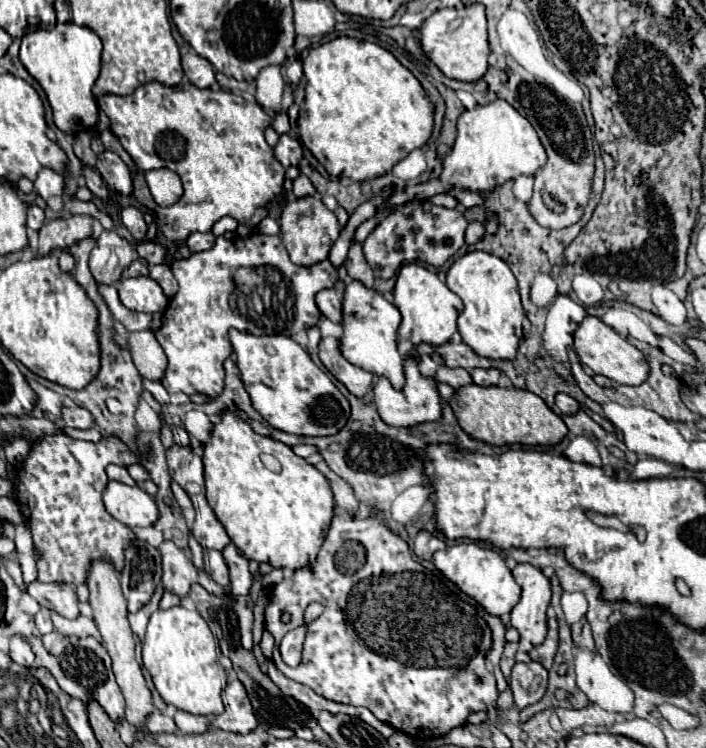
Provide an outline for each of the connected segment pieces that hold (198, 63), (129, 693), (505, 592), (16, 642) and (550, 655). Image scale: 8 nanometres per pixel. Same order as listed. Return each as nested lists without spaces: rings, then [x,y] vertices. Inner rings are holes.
[[[188,52],[182,56],[182,68],[186,78],[198,88],[210,88],[212,84],[216,84],[214,66],[196,52]]]
[[[92,560],[90,564],[90,572],[88,572],[88,602],[92,606],[94,612],[94,622],[102,634],[102,644],[106,646],[106,650],[110,652],[112,658],[112,670],[116,674],[116,682],[126,698],[126,714],[124,718],[130,722],[132,730],[142,730],[146,716],[154,710],[152,706],[152,698],[150,698],[150,690],[146,688],[142,670],[134,658],[134,634],[130,630],[128,624],[128,612],[126,612],[126,598],[120,590],[120,580],[118,580],[118,572],[116,568],[110,564],[110,560]]]
[[[460,542],[456,546],[450,546],[442,552],[436,552],[432,562],[450,582],[454,582],[464,594],[474,598],[492,616],[508,614],[520,600],[520,586],[512,578],[512,572],[504,564],[504,558],[496,550],[480,542]]]
[[[12,636],[10,640],[10,658],[24,666],[24,668],[38,668],[34,654],[30,652],[30,646],[26,644],[26,640],[22,636]]]
[[[550,616],[548,618],[548,632],[546,632],[546,638],[540,646],[534,646],[528,654],[532,660],[540,662],[544,668],[550,668],[552,666],[552,660],[554,660],[554,654],[556,654],[556,648],[558,648],[558,624],[556,624],[556,618]]]

